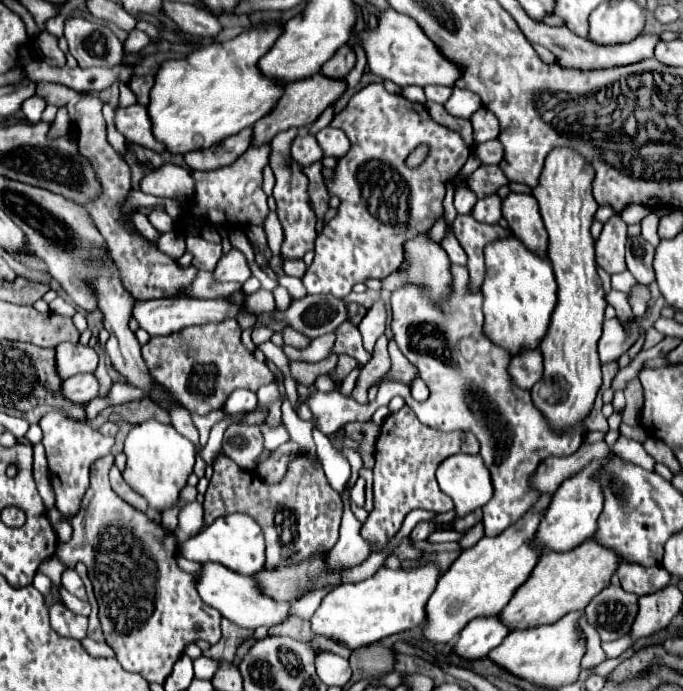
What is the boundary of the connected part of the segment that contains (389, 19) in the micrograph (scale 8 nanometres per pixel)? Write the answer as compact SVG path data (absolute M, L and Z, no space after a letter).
M391 7L381 11L379 23L375 29L367 27L363 31L351 31L347 45L351 47L359 45L365 51L369 71L383 79L397 83L399 87L407 87L407 85L419 85L419 87L449 85L453 87L453 83L459 79L459 73L461 73L451 61L447 61L435 49L435 45L427 39L427 35L419 29L419 25L411 17L395 13Z

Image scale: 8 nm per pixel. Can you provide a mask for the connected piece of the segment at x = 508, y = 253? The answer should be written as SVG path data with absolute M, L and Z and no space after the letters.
M513 233L493 241L485 247L485 281L483 289L483 313L485 313L485 333L499 347L507 349L511 355L519 353L521 347L537 347L547 331L549 317L555 309L557 281L549 257L533 253L521 239Z

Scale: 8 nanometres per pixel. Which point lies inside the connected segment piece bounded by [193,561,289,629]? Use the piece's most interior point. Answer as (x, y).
(235, 596)

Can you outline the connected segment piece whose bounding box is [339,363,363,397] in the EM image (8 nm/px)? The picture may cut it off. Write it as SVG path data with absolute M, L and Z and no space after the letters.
M360 363L357 367L355 367L352 372L343 380L341 387L339 389L339 393L345 397L350 396L353 387L355 386L355 381L359 376L360 370L362 369L363 365Z

